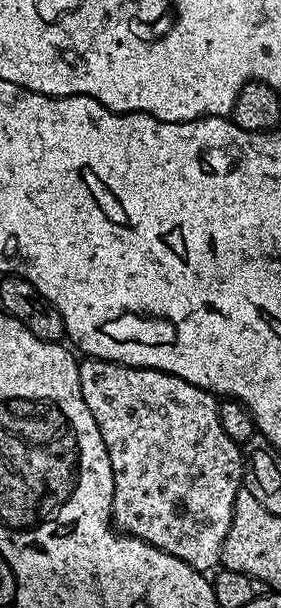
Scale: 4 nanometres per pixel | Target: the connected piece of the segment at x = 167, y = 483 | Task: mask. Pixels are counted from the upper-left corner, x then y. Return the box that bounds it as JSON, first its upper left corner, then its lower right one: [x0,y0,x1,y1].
[78,357,244,574]

